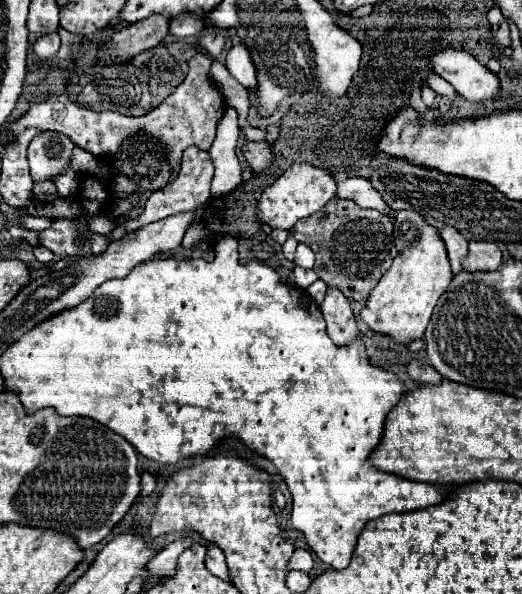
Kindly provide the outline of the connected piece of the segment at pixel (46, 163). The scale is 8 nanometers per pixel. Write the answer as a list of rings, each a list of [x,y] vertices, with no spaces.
[[[42,132],[28,146],[30,174],[34,182],[54,180],[72,166],[72,150],[76,144],[66,134]]]

